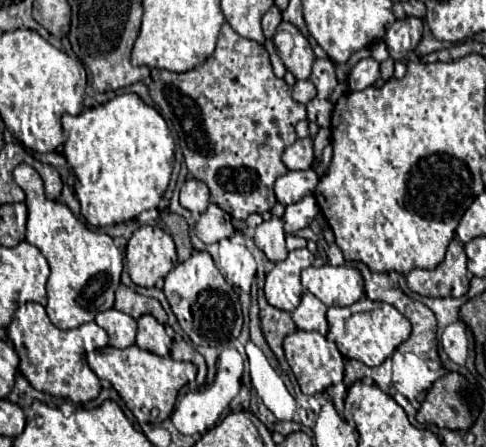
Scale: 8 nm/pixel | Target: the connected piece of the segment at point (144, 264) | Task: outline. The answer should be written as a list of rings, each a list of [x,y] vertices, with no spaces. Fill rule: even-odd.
[[[139,227],[125,251],[127,269],[131,281],[139,287],[153,287],[157,279],[163,279],[175,265],[175,245],[171,235],[159,227]]]

